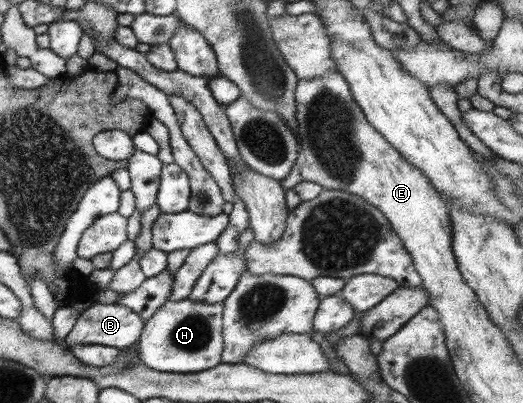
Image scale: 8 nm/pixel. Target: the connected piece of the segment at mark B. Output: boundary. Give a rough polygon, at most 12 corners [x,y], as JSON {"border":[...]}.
{"border":[[92,302],[64,344],[125,350],[140,338],[136,311]]}

